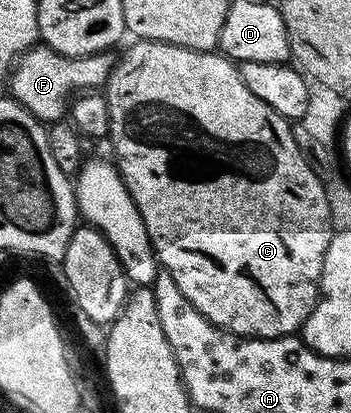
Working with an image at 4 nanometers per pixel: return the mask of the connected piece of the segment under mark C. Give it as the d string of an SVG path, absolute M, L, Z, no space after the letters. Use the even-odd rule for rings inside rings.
M136 39L131 43L133 45L118 57L108 76L107 140L112 141L112 149L116 152L114 164L142 215L142 223L146 223L146 231L152 250L156 252L157 262L162 266L163 272L169 273L174 283L178 283L178 291L182 291L182 295L190 299L193 307L206 315L206 319L210 319L210 323L218 328L237 333L240 337L287 337L295 334L303 326L304 320L316 305L316 298L320 296L322 263L326 259L326 247L330 247L334 230L330 207L327 206L325 182L320 182L319 175L312 170L313 162L301 151L298 143L294 143L289 118L274 111L274 107L262 103L258 95L250 92L250 87L242 83L239 68L219 52L203 53L197 49L187 49L161 41Z

